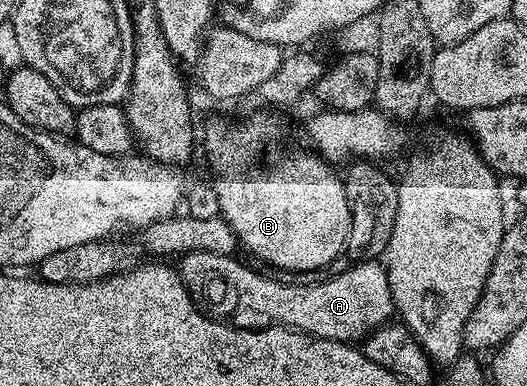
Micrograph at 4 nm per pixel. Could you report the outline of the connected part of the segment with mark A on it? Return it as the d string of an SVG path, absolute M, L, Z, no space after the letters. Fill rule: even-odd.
M188 251L178 261L179 278L186 285L195 306L216 321L234 321L238 326L253 328L264 325L289 327L293 331L302 331L305 335L316 335L319 339L354 344L379 330L393 315L387 269L379 261L356 262L351 265L355 267L325 280L324 283L282 283L279 279L266 279L261 272L246 267L235 255Z

